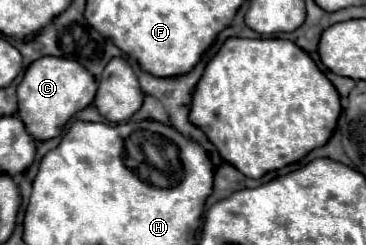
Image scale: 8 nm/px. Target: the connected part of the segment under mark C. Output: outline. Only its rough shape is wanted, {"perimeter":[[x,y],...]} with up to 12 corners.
{"perimeter":[[41,57],[17,87],[37,139],[61,135],[93,103],[97,81],[77,61]]}

